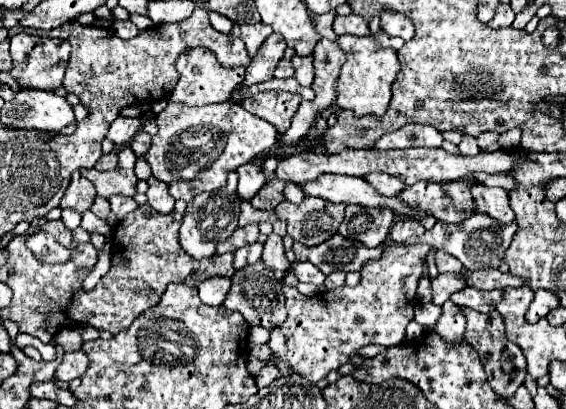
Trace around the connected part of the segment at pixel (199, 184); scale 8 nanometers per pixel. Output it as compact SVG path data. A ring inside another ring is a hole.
M229 101L203 107L167 103L155 121L159 133L151 139L151 149L147 151L145 161L149 163L153 177L167 183L173 199L183 199L187 203L197 193L223 189L231 171L253 161L255 155L271 149L277 141L275 127L251 115L239 103L229 105ZM189 165L197 167L197 171L191 181L185 181L179 177L179 169Z

